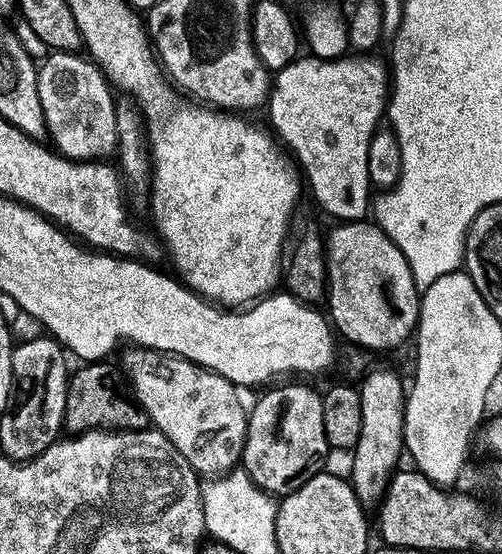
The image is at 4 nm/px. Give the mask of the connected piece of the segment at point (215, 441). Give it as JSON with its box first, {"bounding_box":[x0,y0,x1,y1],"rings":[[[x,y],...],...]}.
{"bounding_box":[122,346,250,478],"rings":[[[135,346],[127,350],[129,352],[124,356],[122,372],[136,403],[146,410],[151,427],[166,438],[170,438],[170,442],[174,442],[178,454],[182,454],[182,458],[190,462],[197,476],[219,478],[233,471],[241,463],[244,455],[250,415],[249,409],[247,407],[244,409],[244,404],[240,401],[241,393],[237,385],[231,384],[216,372],[211,372],[209,368],[191,364],[183,356],[169,356]]]}

